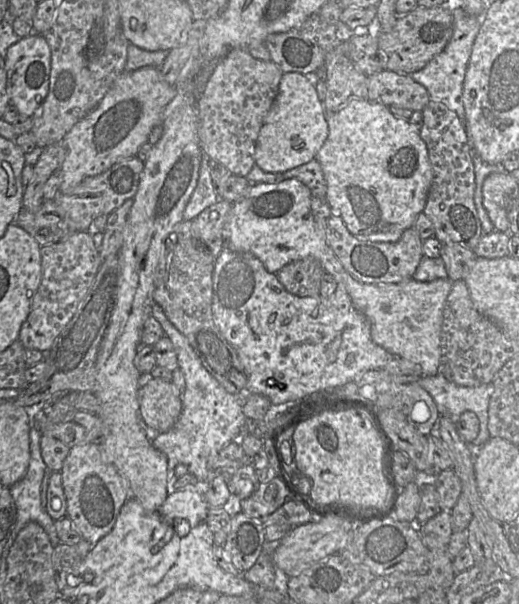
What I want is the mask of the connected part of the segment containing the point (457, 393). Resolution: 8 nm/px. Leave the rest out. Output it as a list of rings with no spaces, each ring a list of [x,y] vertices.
[[[438,373],[434,376],[423,376],[417,383],[431,395],[439,415],[449,417],[454,424],[465,411],[476,414],[479,419],[479,433],[471,443],[467,443],[473,451],[488,441],[488,406],[494,391],[492,382],[478,387],[464,387],[448,381]]]

